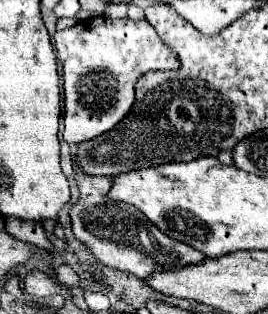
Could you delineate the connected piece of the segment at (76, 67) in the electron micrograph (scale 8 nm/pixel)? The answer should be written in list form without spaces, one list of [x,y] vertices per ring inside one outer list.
[[[92,17],[90,21],[76,23],[74,27],[62,29],[54,33],[54,45],[58,49],[60,63],[64,67],[64,141],[66,143],[82,143],[94,139],[106,131],[110,131],[122,117],[130,111],[134,103],[134,83],[146,71],[174,71],[178,69],[176,55],[160,41],[154,27],[142,19],[132,21],[124,19],[108,19],[108,17]]]

